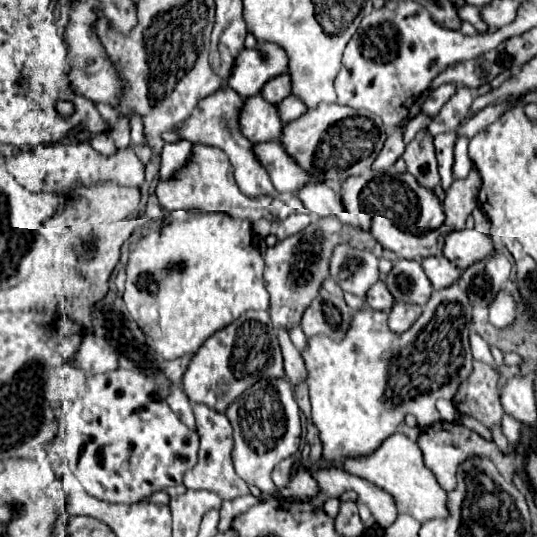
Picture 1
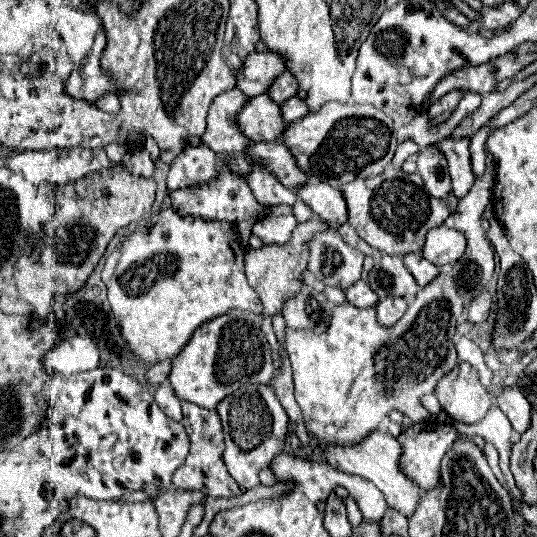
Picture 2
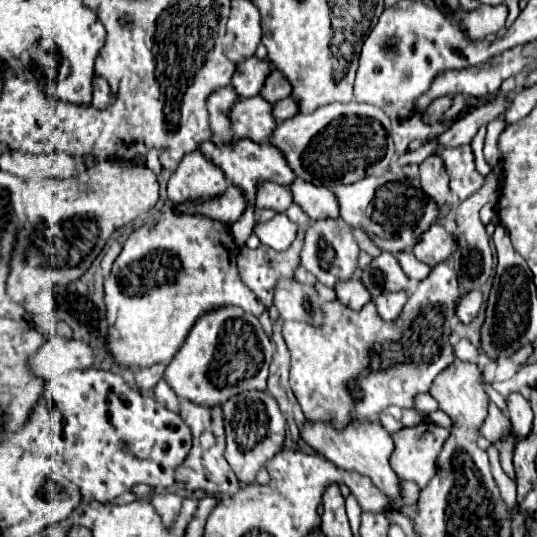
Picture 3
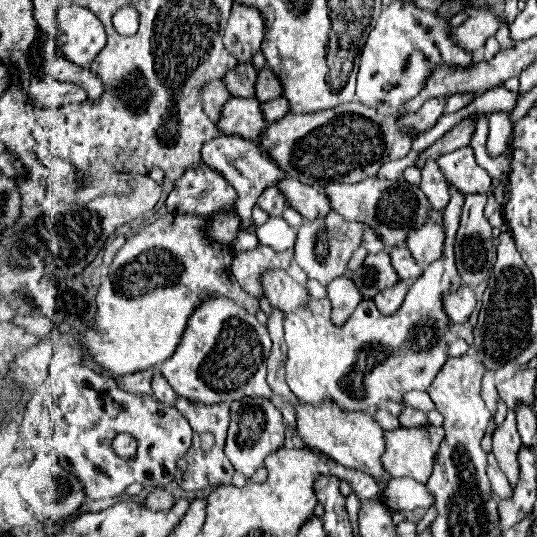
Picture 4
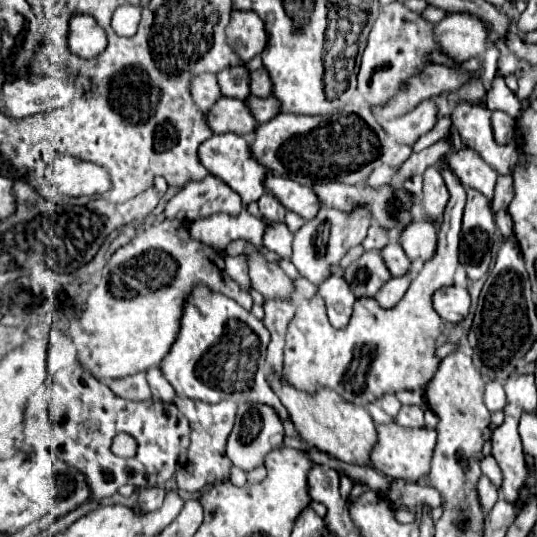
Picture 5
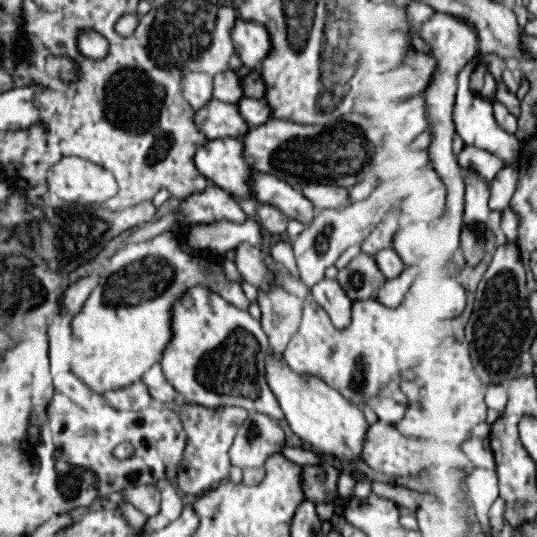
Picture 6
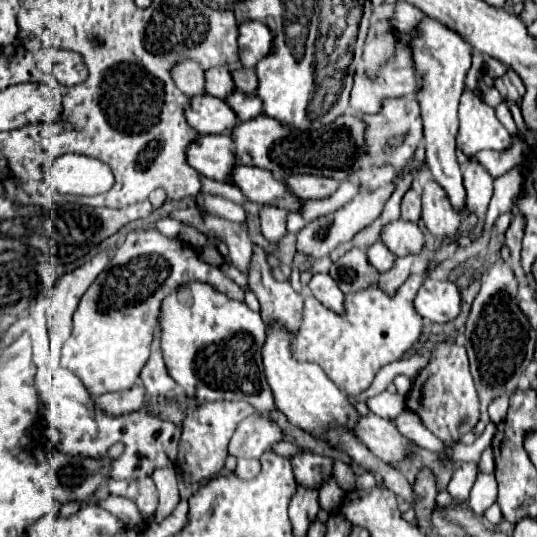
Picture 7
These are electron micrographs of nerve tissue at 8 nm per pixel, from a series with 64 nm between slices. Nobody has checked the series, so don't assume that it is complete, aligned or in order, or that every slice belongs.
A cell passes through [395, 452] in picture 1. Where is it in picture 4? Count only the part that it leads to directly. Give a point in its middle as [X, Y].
[356, 440]

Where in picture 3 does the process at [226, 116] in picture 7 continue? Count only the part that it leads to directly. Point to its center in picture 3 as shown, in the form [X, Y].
[251, 118]

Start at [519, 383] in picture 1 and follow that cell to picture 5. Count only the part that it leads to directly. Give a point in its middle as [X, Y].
[536, 444]

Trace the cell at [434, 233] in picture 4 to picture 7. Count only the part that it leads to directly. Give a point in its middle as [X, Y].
[405, 238]

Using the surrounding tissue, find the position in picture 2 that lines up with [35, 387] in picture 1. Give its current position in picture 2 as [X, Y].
[22, 386]

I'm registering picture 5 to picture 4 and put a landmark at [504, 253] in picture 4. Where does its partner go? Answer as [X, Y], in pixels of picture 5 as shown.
[504, 253]

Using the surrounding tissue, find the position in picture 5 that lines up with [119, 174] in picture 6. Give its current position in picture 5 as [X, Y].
[118, 169]

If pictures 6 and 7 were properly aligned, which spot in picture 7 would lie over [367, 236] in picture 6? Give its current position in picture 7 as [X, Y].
[366, 231]

